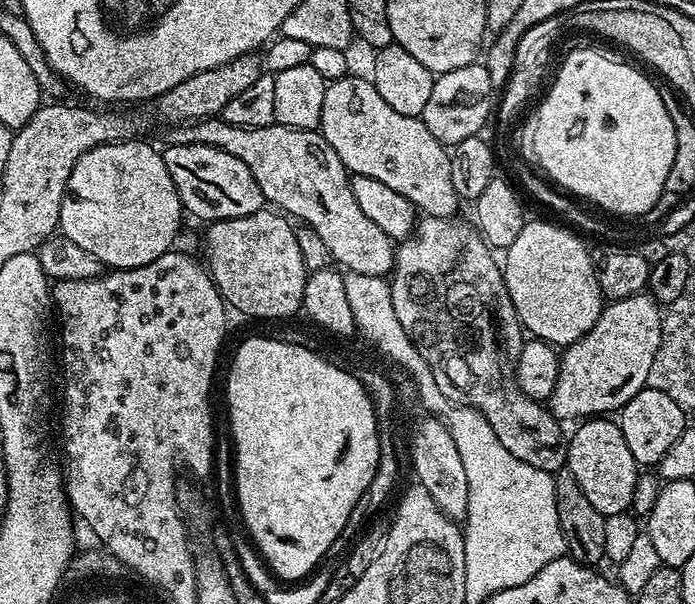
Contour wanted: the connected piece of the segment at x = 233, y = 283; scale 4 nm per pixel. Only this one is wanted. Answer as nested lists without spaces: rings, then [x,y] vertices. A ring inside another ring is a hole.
[[[265,206],[242,218],[211,221],[205,228],[208,229],[204,232],[203,259],[229,309],[237,308],[244,316],[257,316],[258,319],[268,322],[287,321],[295,317],[292,316],[295,312],[301,311],[309,270],[304,265],[302,251],[299,250],[297,229],[287,215]]]

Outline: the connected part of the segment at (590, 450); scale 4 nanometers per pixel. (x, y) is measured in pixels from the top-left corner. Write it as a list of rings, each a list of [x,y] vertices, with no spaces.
[[[588,418],[577,423],[575,428],[576,433],[567,437],[567,470],[598,513],[605,517],[628,512],[632,507],[634,486],[641,469],[634,454],[630,454],[630,446],[626,446],[626,438],[622,438],[619,423],[612,418]]]

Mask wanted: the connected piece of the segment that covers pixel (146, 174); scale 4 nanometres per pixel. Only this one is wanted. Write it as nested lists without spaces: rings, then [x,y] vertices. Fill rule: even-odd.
[[[143,139],[94,146],[74,166],[60,211],[59,231],[112,270],[146,266],[173,247],[180,228],[180,195],[166,162]]]

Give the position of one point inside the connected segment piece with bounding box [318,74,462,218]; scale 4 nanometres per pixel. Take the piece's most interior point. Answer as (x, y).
(373, 140)

